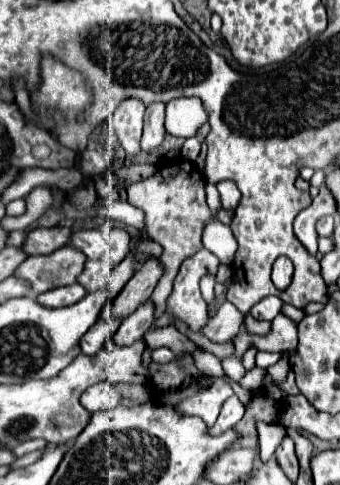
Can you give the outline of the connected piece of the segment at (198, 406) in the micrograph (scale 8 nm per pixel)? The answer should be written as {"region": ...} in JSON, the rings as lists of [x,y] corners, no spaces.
{"region":[[[211,378],[211,386],[207,390],[203,390],[201,394],[195,394],[187,400],[183,400],[177,410],[181,414],[189,414],[189,416],[199,416],[205,420],[207,426],[213,426],[221,404],[233,394],[233,388],[229,382],[225,382],[223,378]]]}

